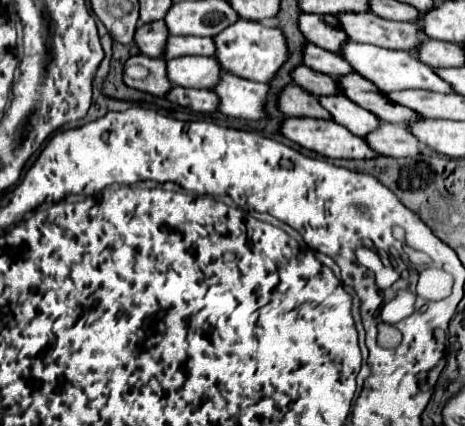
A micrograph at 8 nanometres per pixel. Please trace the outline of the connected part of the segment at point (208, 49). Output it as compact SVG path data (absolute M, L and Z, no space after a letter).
M170 35L164 51L196 51L188 55L214 55L214 41L210 37L174 37Z

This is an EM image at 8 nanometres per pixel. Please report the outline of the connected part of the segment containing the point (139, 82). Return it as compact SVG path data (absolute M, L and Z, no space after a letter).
M134 55L126 61L126 65L142 65L148 69L146 79L130 79L128 75L124 75L124 83L128 87L144 91L144 93L152 93L156 97L164 97L170 91L170 81L166 77L166 61L152 59L146 55Z

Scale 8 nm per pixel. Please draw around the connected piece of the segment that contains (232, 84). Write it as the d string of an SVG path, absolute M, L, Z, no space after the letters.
M222 71L218 83L212 89L218 95L218 111L228 117L258 121L266 117L264 97L268 95L266 83L246 81Z

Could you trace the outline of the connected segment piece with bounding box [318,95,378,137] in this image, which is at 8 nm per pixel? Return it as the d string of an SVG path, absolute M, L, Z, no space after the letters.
M324 95L318 97L318 103L332 115L338 125L346 127L356 137L366 137L370 129L378 127L378 119L370 111L360 109L344 95Z

